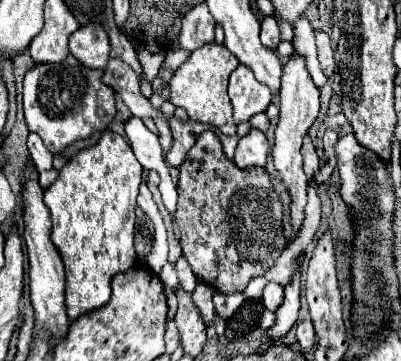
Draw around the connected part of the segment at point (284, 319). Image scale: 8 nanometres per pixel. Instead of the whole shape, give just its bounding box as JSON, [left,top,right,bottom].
[268,272,300,338]

